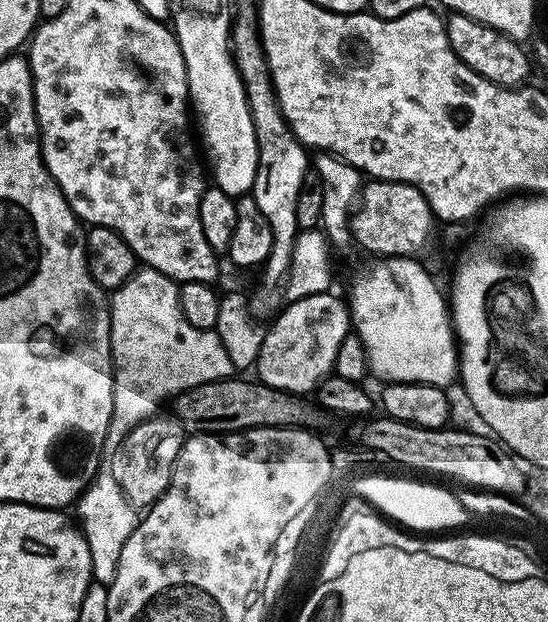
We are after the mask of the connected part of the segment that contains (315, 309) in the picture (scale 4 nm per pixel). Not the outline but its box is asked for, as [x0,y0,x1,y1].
[255,291,352,396]

